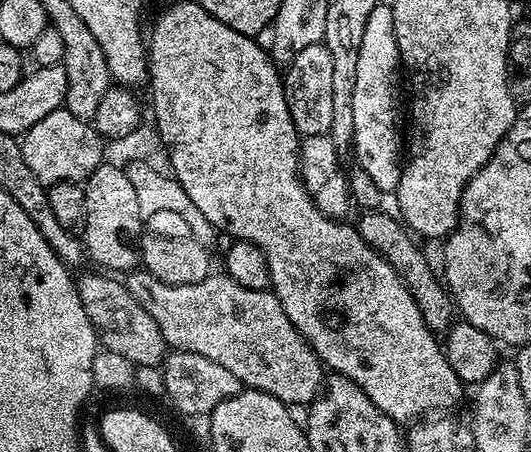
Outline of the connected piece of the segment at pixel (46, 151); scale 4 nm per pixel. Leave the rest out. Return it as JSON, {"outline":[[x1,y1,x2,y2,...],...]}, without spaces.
{"outline":[[65,106,48,114,48,118,40,118,36,126,22,133,20,143,28,170,32,170,32,174,36,174,36,178,47,186,69,180,85,182,104,163,104,141,98,131,81,120,77,112,70,112]]}

